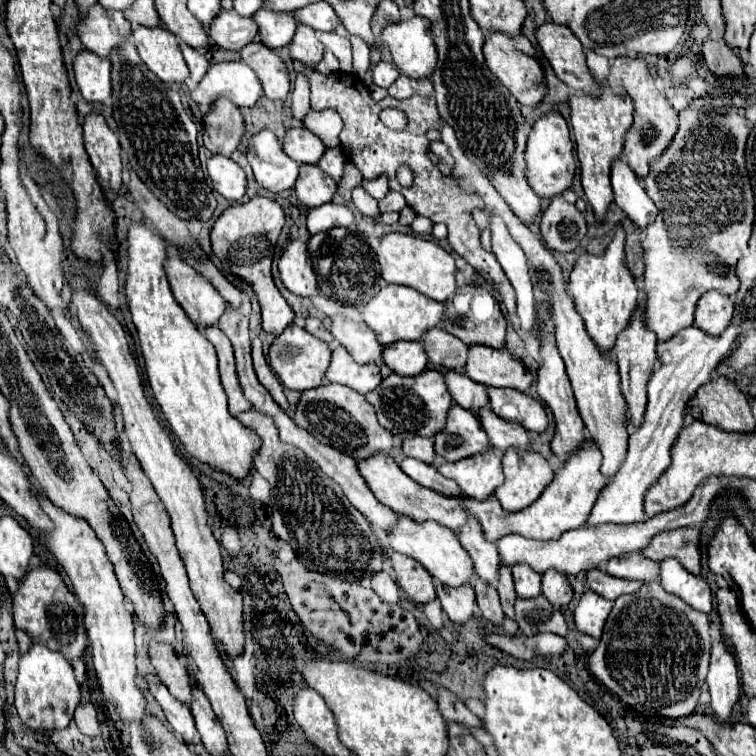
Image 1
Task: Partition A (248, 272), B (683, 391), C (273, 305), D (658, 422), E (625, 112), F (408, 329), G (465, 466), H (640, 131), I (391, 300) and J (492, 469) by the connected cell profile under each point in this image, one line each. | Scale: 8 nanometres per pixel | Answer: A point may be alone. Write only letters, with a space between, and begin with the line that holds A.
A C
B D
E
F I
G J
H

